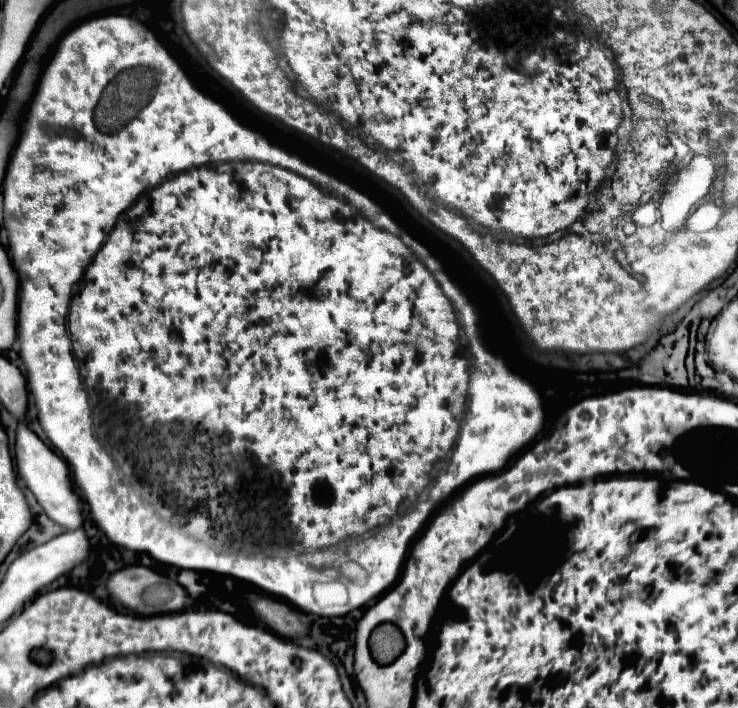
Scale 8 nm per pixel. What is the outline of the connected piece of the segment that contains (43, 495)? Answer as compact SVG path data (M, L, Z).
M18 426L16 430L16 466L18 466L18 476L26 482L28 490L36 496L38 504L42 506L42 510L46 512L46 516L50 520L54 520L56 524L74 530L82 526L82 512L80 512L80 498L74 494L72 484L70 484L70 476L68 476L68 464L56 456L30 428L26 426Z

